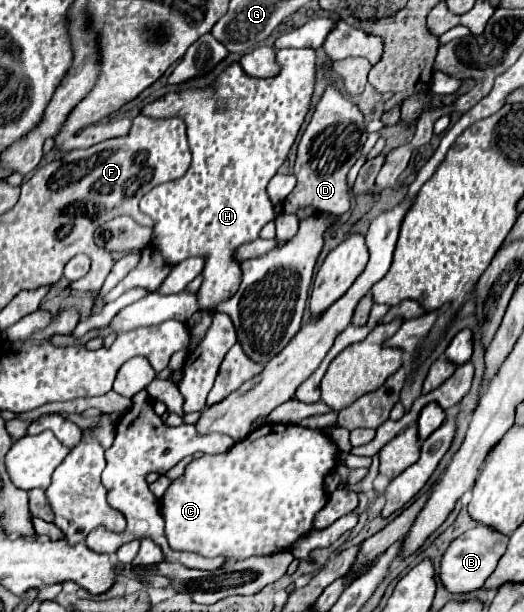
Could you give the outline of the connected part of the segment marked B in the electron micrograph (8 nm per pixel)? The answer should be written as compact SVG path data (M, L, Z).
M476 525L474 529L462 533L458 539L450 543L450 547L444 553L444 559L440 563L440 579L446 585L450 593L468 593L484 585L484 581L492 575L496 569L500 557L504 555L504 549L508 547L508 537L504 533L498 533L494 527L488 525Z

